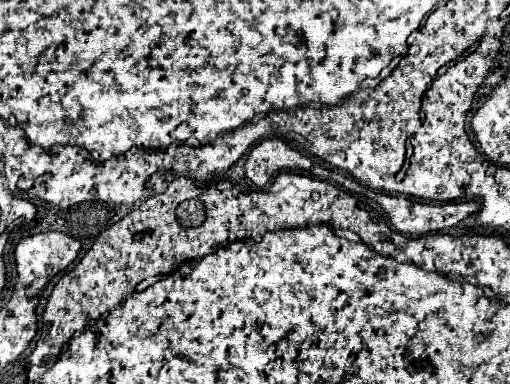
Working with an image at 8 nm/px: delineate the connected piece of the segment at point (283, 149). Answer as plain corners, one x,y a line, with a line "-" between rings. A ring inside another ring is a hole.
265,138
249,152
245,162
245,172
251,182
263,188
277,172
295,170
299,166
301,170
309,170
313,162
305,156
297,160
297,152
289,148
281,138

